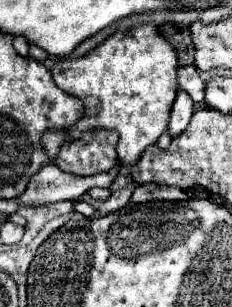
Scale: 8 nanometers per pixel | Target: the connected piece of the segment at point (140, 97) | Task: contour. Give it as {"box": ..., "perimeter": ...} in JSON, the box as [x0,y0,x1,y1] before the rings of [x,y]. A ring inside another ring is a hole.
{"box":[51,23,179,165],"perimeter":[[[141,23],[129,31],[119,31],[107,37],[101,45],[91,49],[81,59],[65,59],[57,61],[51,69],[53,81],[57,87],[65,89],[67,93],[79,97],[85,103],[85,115],[75,123],[75,127],[81,127],[81,135],[93,129],[113,129],[119,133],[119,145],[117,153],[119,159],[125,165],[135,165],[135,161],[141,159],[141,153],[153,145],[159,135],[167,129],[169,113],[173,107],[173,101],[177,97],[179,85],[177,85],[177,53],[171,47],[171,43],[159,33],[159,27],[155,23]]]}

